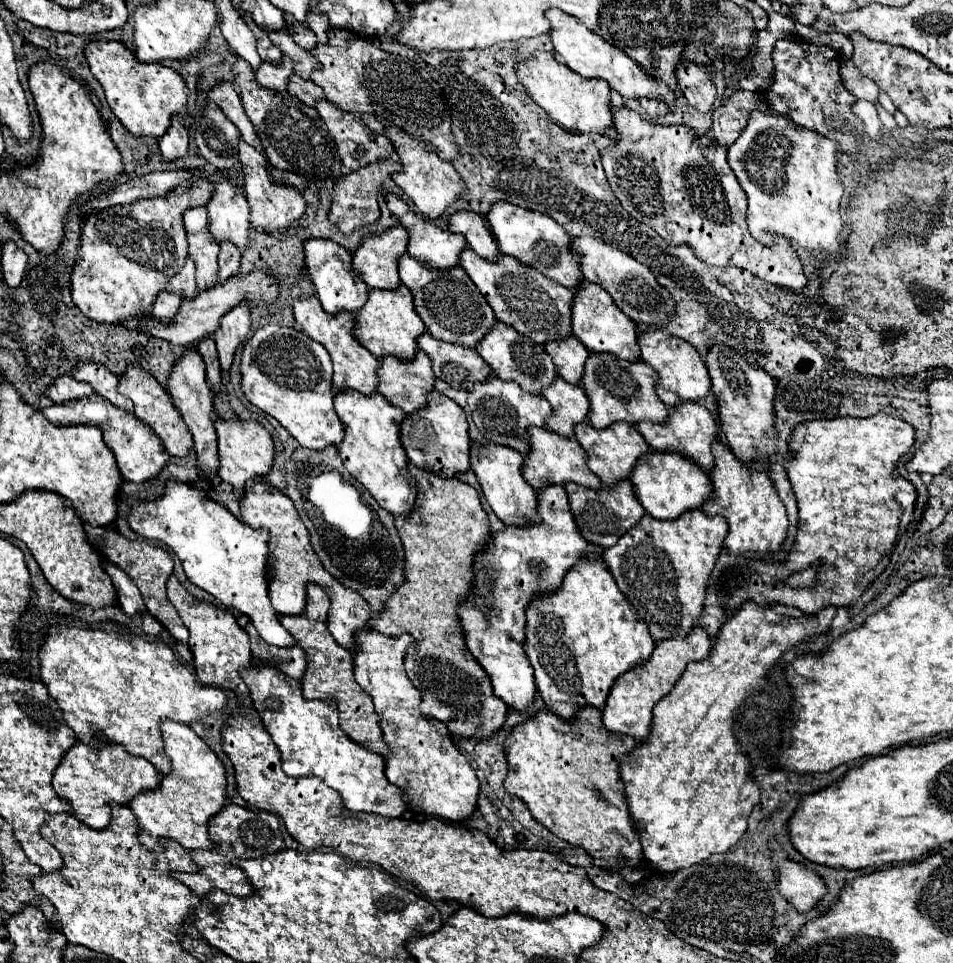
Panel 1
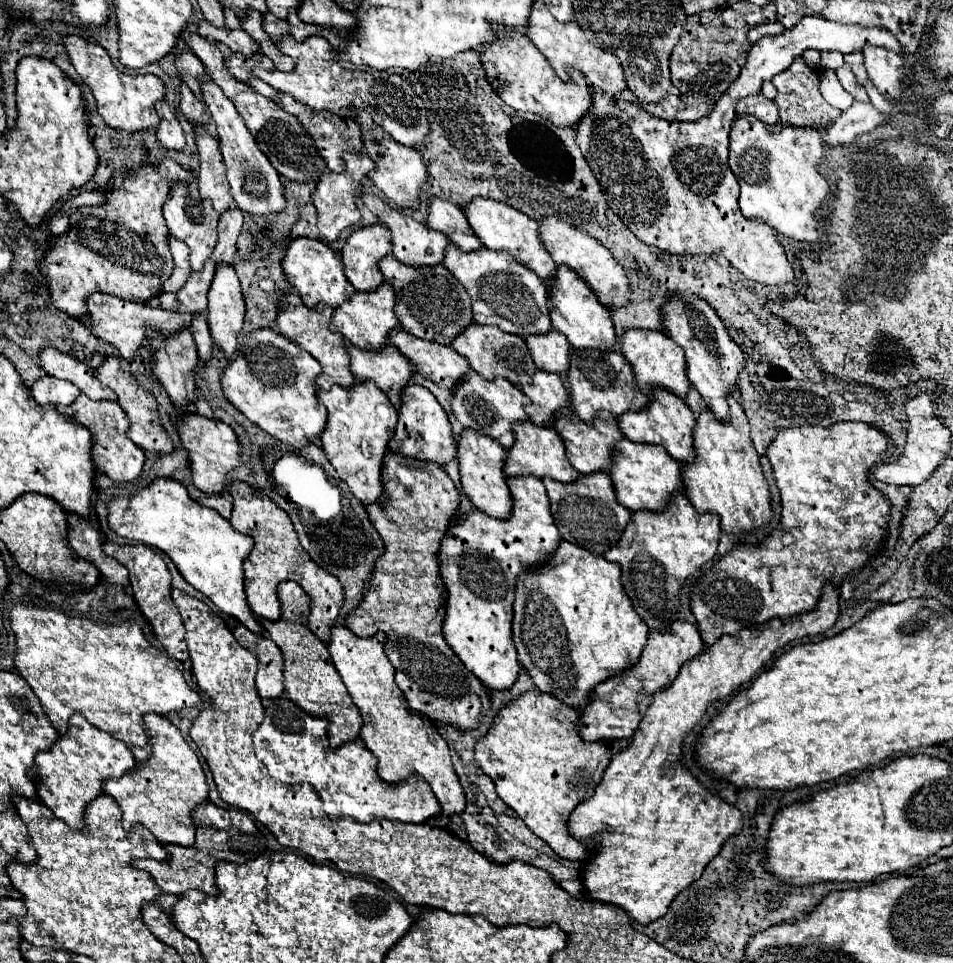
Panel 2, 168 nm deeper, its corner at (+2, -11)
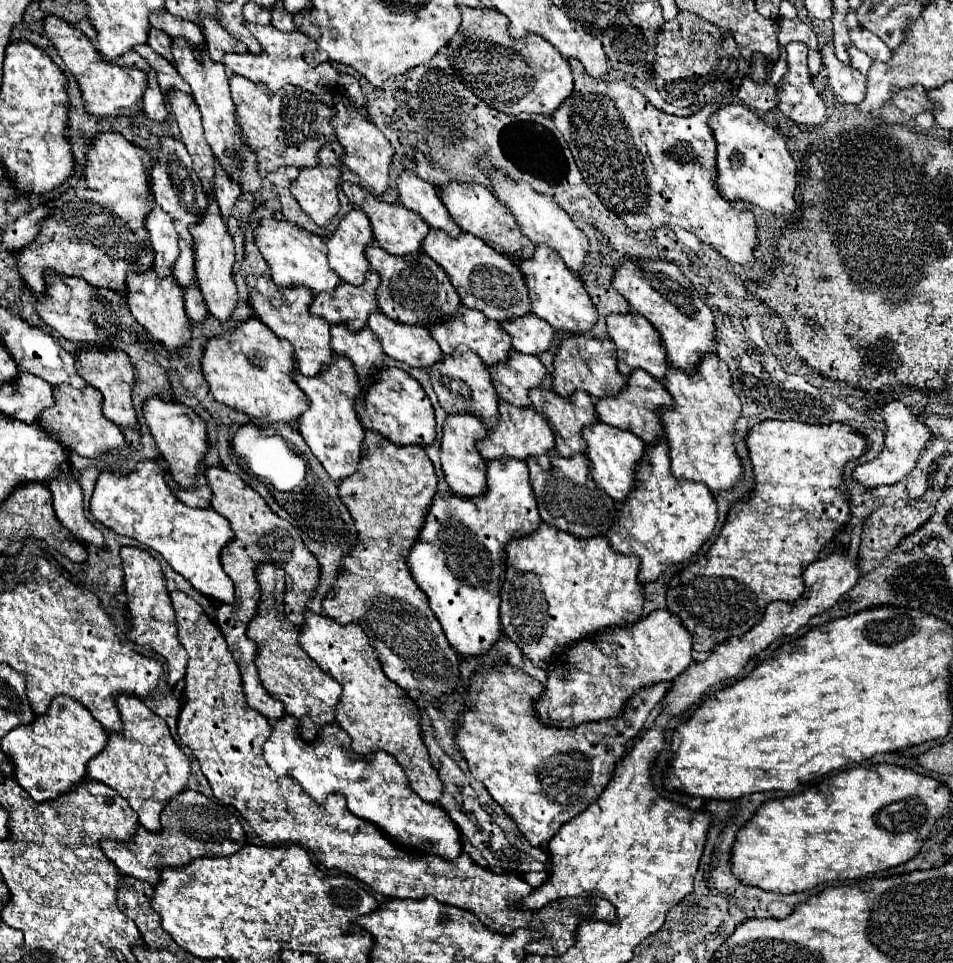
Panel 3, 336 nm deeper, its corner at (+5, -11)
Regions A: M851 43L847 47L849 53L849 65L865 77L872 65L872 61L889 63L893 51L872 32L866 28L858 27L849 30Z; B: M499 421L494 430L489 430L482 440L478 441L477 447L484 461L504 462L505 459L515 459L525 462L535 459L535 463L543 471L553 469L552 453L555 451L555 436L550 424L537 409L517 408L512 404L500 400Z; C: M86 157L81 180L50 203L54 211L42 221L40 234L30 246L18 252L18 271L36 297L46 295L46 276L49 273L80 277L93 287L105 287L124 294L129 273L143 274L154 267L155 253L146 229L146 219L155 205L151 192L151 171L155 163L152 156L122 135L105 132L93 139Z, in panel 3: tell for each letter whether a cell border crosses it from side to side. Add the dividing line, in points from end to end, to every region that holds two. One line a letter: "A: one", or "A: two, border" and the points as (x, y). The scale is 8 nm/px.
A: two, border (851, 43), (862, 51), (873, 60)
B: one
C: one

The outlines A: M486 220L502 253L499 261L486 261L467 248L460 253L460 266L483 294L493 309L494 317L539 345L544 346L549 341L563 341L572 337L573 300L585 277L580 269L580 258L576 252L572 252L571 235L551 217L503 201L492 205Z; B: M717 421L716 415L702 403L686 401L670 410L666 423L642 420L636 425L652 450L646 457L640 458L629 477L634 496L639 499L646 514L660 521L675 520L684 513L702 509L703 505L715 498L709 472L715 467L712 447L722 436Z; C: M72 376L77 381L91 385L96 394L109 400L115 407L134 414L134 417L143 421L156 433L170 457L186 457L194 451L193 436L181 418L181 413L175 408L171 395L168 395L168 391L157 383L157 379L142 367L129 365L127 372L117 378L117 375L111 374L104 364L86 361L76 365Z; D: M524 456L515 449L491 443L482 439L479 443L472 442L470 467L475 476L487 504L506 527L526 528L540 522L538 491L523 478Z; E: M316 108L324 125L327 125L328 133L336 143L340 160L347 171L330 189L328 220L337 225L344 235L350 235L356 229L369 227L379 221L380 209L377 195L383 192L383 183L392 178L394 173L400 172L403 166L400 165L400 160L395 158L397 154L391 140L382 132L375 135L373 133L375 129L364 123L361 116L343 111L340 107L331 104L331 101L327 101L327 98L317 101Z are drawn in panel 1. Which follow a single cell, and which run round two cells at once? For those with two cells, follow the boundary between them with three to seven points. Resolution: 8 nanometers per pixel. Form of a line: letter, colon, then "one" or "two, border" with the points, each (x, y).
A: two, border (502, 255), (516, 257), (524, 264), (566, 286), (574, 294)
B: two, border (652, 450), (676, 452), (692, 460), (708, 472)
C: two, border (119, 378), (117, 389), (131, 402), (134, 413)
D: one
E: two, border (395, 158), (372, 161), (361, 168), (347, 172)

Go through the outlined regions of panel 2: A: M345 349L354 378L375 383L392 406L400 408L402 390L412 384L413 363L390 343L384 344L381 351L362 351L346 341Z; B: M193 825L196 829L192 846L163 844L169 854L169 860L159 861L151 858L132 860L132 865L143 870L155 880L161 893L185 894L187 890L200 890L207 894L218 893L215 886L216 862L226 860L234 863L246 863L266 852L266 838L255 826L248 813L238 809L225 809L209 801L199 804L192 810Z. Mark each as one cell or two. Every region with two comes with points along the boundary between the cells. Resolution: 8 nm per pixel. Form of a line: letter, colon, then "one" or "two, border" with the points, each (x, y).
A: one
B: one

